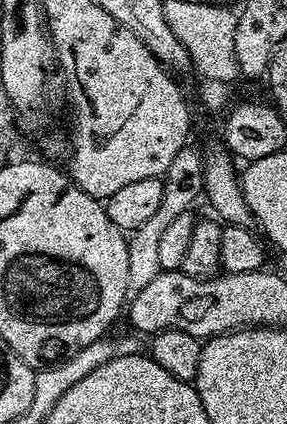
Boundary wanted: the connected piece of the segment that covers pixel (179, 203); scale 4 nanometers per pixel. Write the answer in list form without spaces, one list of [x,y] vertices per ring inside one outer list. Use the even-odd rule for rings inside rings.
[[[193,147],[182,149],[176,159],[172,159],[172,163],[166,169],[162,177],[162,197],[158,201],[156,213],[149,216],[146,223],[140,223],[140,227],[133,230],[128,237],[128,279],[126,280],[127,290],[131,294],[144,291],[144,287],[148,287],[148,283],[152,283],[152,279],[156,279],[158,273],[163,272],[160,267],[159,249],[160,238],[164,235],[165,228],[168,223],[172,223],[172,219],[176,219],[182,213],[191,212],[194,200],[199,200],[202,193],[202,163],[204,157],[200,152],[197,153]]]

